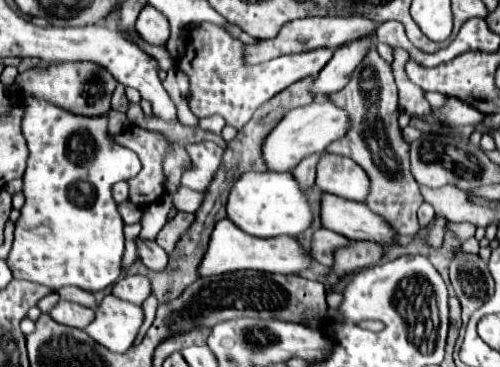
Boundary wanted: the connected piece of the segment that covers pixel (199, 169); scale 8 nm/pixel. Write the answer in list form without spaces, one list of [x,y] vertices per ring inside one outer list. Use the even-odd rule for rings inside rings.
[[[202,141],[196,145],[186,145],[186,151],[194,161],[194,169],[184,175],[182,183],[190,189],[206,191],[214,179],[214,171],[218,171],[218,167],[222,165],[224,149],[212,141]]]

